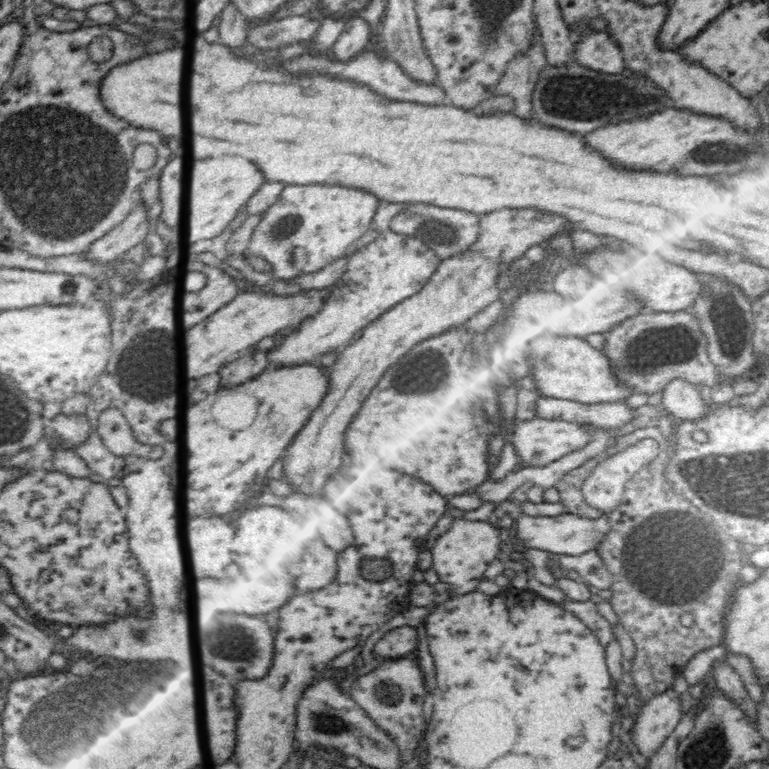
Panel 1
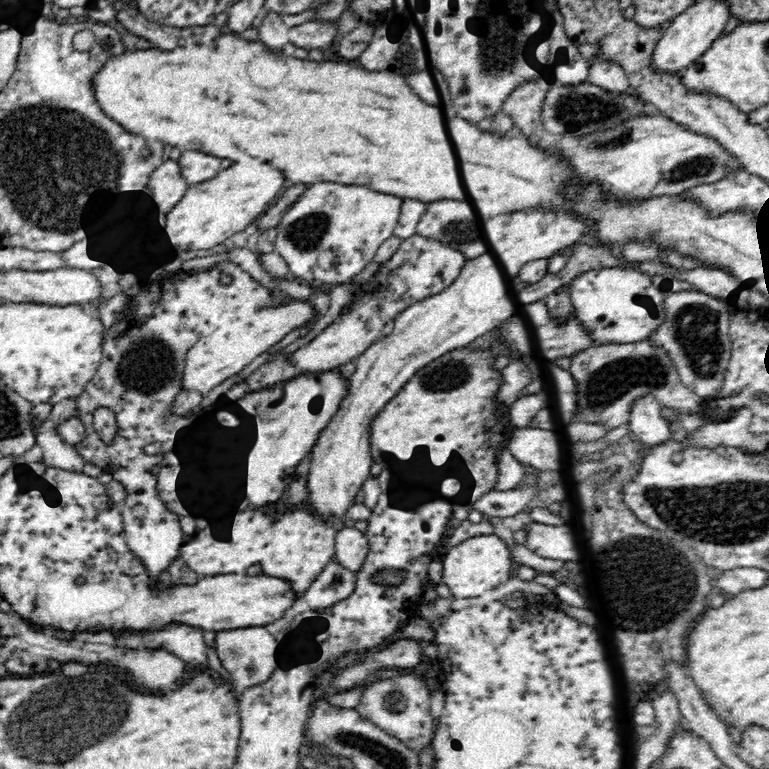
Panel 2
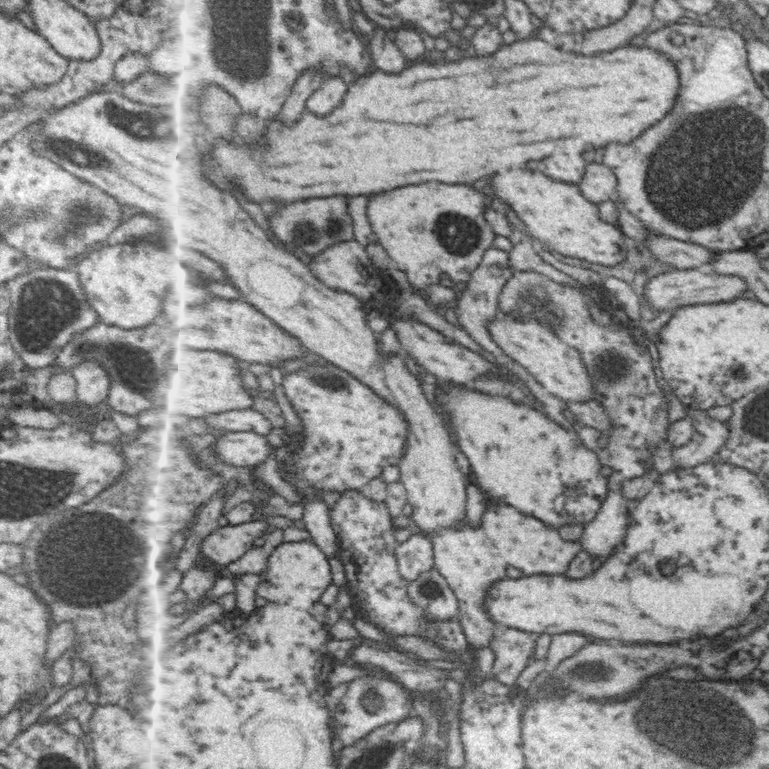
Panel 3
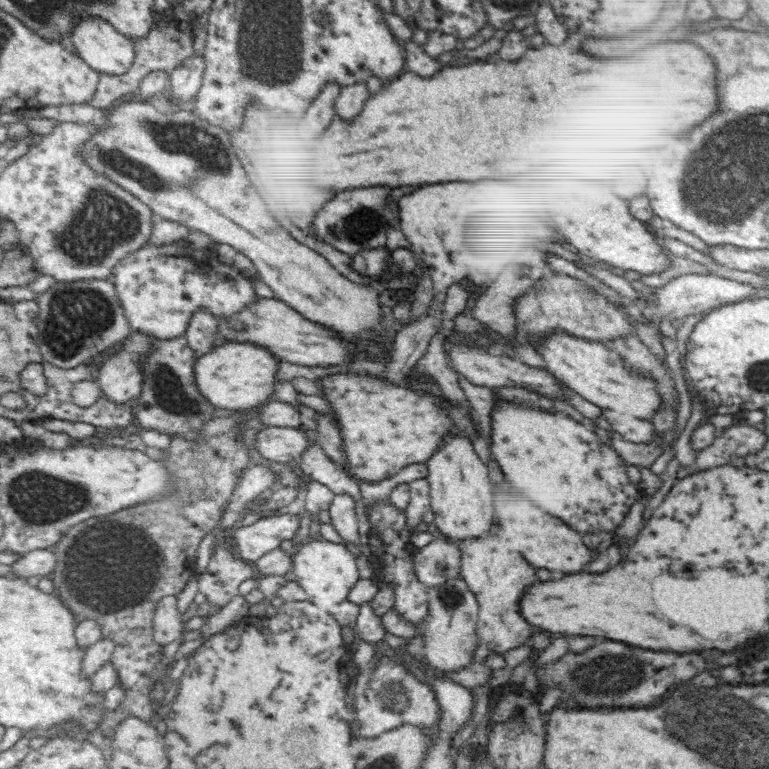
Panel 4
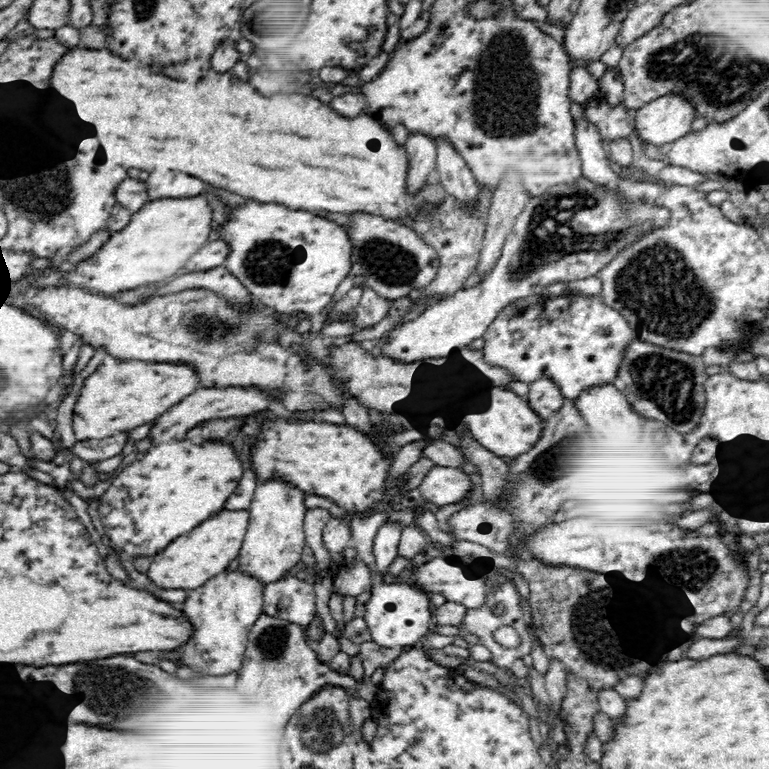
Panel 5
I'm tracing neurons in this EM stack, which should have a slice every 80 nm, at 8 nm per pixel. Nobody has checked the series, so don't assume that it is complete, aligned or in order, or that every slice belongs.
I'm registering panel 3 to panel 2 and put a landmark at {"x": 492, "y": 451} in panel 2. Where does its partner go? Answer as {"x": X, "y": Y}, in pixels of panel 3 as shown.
{"x": 273, "y": 451}

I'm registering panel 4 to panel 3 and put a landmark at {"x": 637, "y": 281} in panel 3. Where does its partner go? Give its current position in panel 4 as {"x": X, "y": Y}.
{"x": 660, "y": 281}

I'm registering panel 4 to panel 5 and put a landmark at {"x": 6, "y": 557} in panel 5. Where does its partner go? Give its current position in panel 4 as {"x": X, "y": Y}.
{"x": 727, "y": 553}

